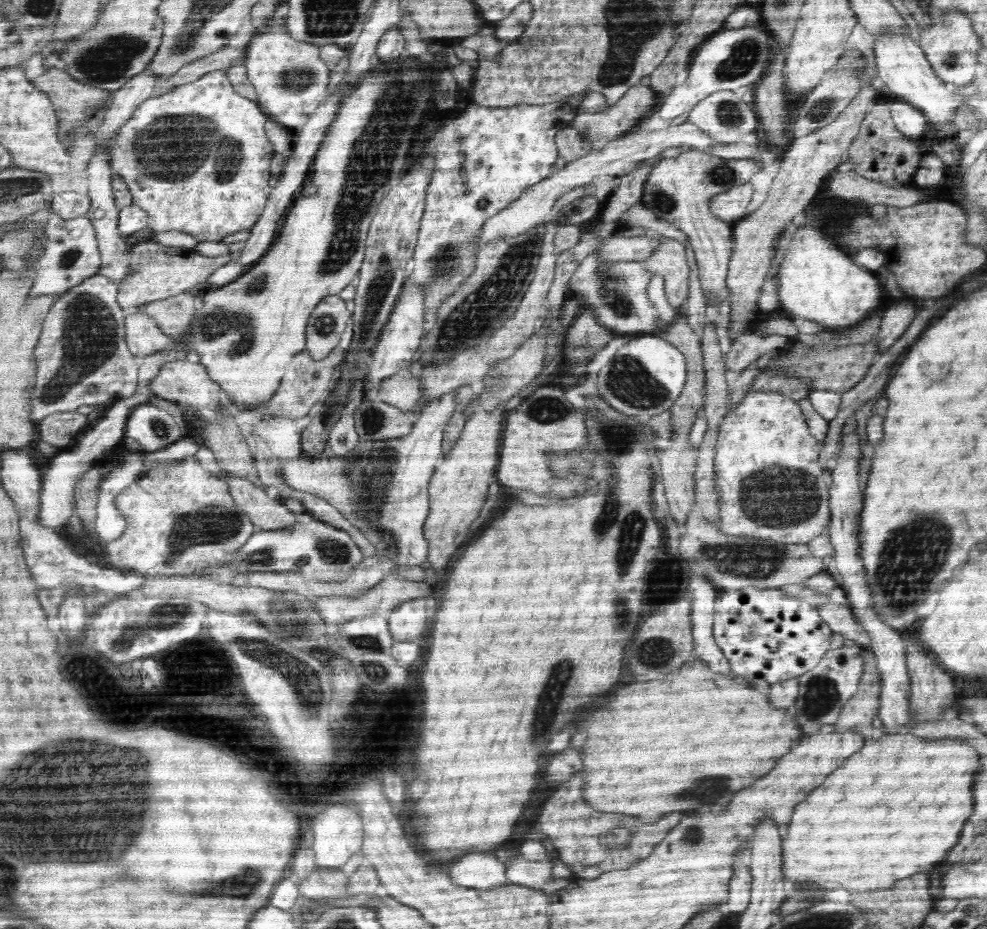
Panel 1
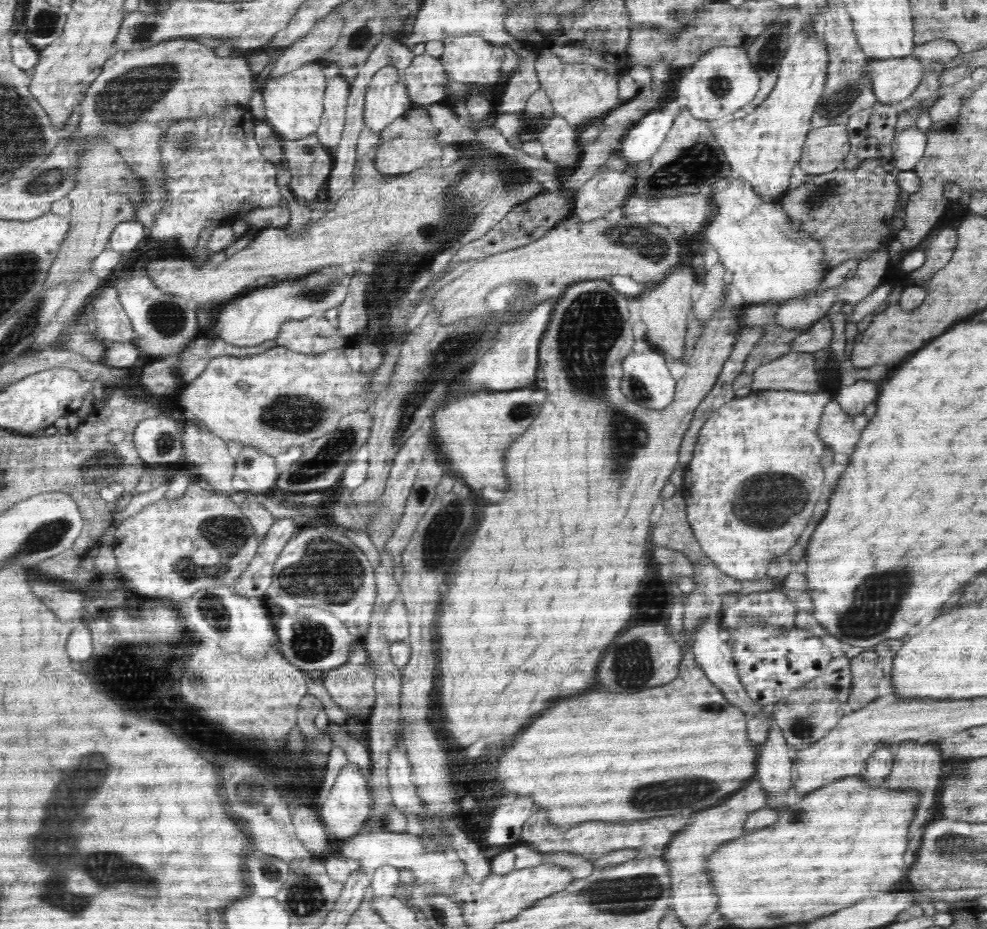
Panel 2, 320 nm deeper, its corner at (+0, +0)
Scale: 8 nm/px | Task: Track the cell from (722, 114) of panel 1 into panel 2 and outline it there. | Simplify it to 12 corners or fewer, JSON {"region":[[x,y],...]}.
{"region":[[714,48],[680,78],[694,118],[750,104],[760,80],[744,48]]}

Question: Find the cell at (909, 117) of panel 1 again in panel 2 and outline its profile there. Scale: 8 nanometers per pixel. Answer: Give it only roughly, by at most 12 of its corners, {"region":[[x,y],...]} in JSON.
{"region":[[915,124],[895,134],[893,166],[913,170],[928,136]]}

